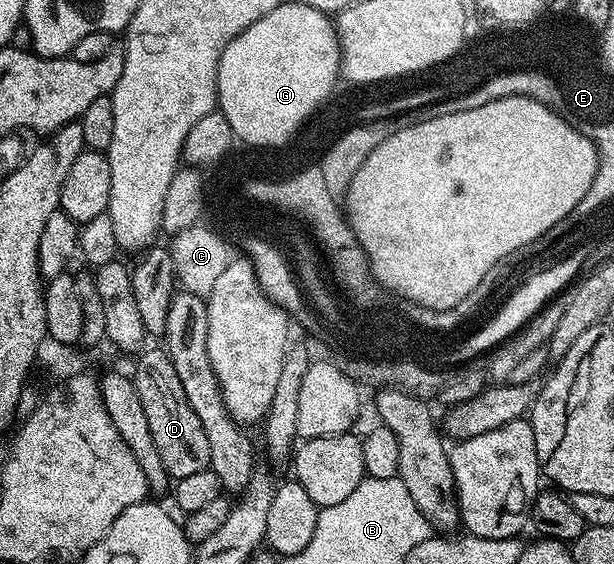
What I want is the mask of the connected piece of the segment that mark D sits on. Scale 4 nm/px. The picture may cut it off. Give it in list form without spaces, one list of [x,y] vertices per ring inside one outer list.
[[[145,351],[137,356],[138,364],[135,365],[134,371],[132,370],[132,378],[152,432],[152,441],[160,453],[160,461],[164,463],[164,469],[171,480],[177,481],[209,468],[208,437],[204,437],[204,427],[200,418],[193,412],[185,397],[184,388],[180,385],[168,351]]]

